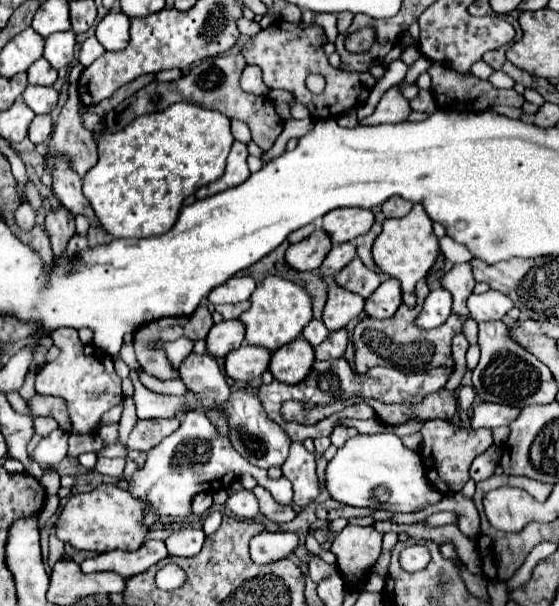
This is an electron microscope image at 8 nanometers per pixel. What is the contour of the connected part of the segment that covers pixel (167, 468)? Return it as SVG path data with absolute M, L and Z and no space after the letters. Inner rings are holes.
M190 411L186 413L178 431L174 431L158 447L148 451L144 469L136 471L128 479L128 483L130 483L130 493L134 497L148 501L150 513L146 515L146 525L152 525L160 515L180 517L180 519L190 515L190 501L196 493L202 491L214 493L216 489L226 489L244 473L250 473L258 481L258 485L262 485L272 493L272 497L278 503L290 505L292 485L290 481L286 481L286 477L270 479L266 469L258 469L246 463L246 459L238 451L234 451L230 439L224 437L204 413Z

